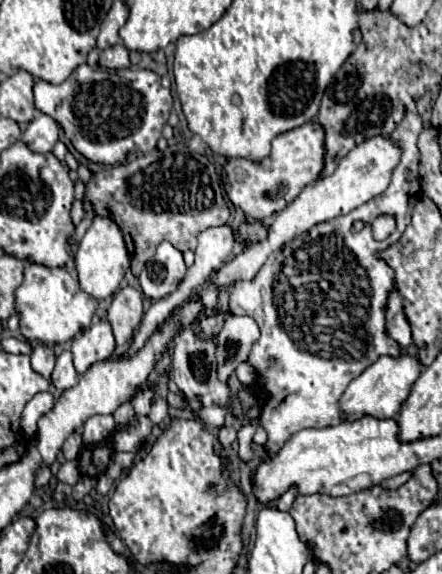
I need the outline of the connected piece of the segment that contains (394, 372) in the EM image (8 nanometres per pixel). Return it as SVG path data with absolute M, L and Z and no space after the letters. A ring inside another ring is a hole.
M401 353L397 357L383 355L379 357L371 367L367 367L357 379L349 383L341 397L341 409L347 413L347 421L355 421L363 415L373 415L373 417L397 417L403 401L411 393L411 387L415 379L421 375L423 365L419 363L419 355L411 353Z

